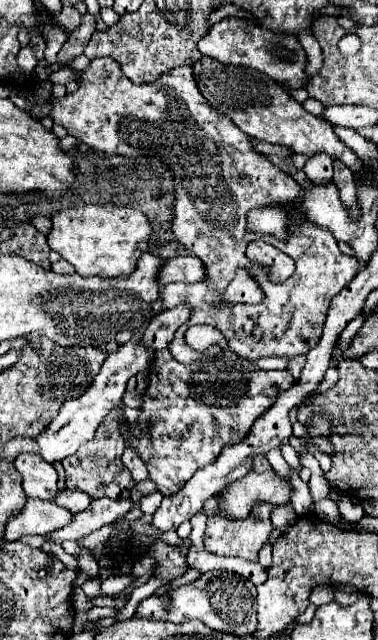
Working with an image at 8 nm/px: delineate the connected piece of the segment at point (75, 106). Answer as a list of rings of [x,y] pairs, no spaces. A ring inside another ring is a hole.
[[[108,56],[94,58],[92,64],[80,72],[78,92],[66,94],[60,100],[52,98],[50,116],[56,124],[62,124],[70,136],[76,136],[92,150],[128,158],[156,156],[172,170],[172,232],[178,242],[204,262],[208,272],[204,282],[174,282],[162,286],[160,292],[164,310],[180,304],[192,308],[188,324],[176,330],[168,346],[180,364],[200,360],[200,354],[184,342],[184,332],[192,324],[214,324],[224,334],[230,352],[248,360],[270,356],[294,358],[318,344],[332,298],[356,276],[360,264],[356,258],[340,252],[330,232],[314,224],[304,224],[298,218],[294,218],[290,226],[290,242],[246,232],[246,214],[252,208],[294,202],[300,194],[300,186],[268,156],[256,152],[252,138],[236,128],[228,116],[222,116],[208,104],[196,88],[190,66],[178,66],[152,84],[136,86],[124,76],[116,60]],[[258,238],[294,258],[296,272],[292,278],[282,284],[270,284],[266,274],[248,262],[246,246]],[[238,268],[248,268],[252,278],[260,284],[264,292],[260,304],[232,304],[232,308],[224,304],[226,286]]]

